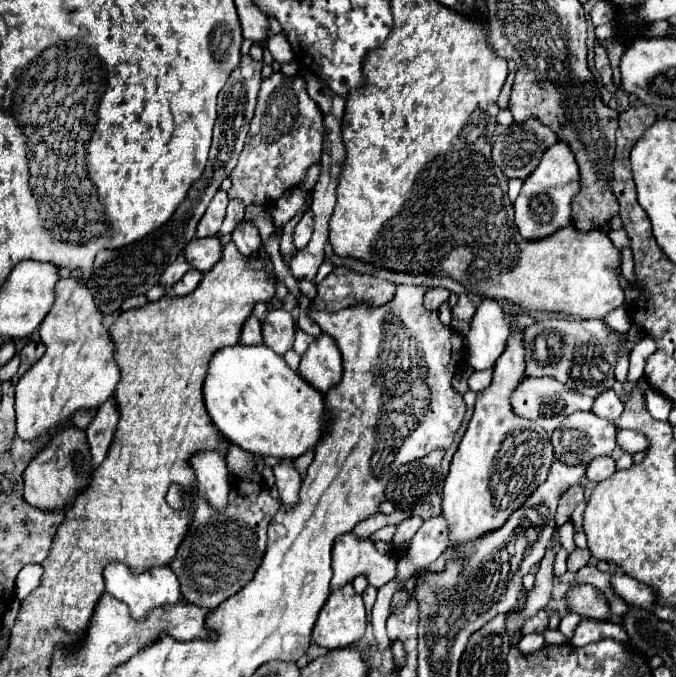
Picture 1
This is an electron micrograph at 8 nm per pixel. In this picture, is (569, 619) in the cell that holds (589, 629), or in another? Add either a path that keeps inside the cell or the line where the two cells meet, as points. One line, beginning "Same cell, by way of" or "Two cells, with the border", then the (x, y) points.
Two cells, with the border (571, 641), (574, 632), (576, 631), (576, 626), (578, 626), (578, 622), (581, 620), (581, 617)

